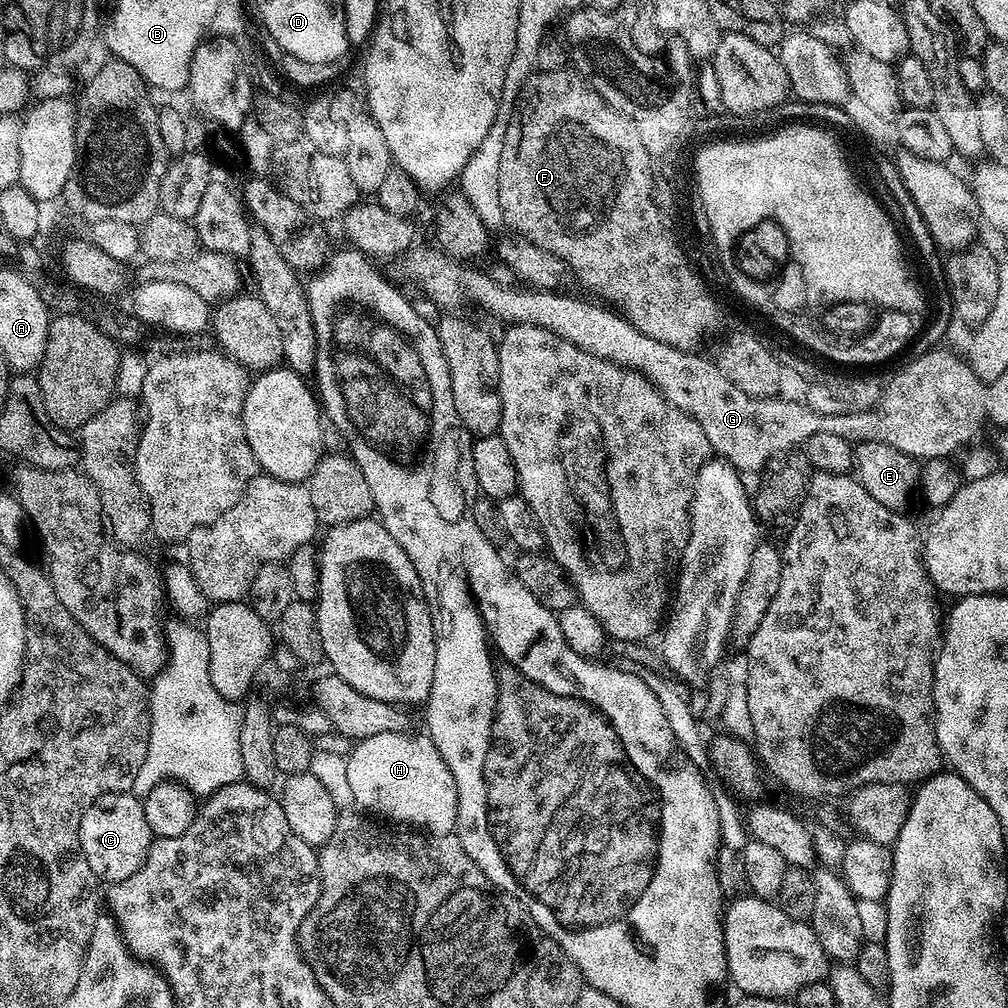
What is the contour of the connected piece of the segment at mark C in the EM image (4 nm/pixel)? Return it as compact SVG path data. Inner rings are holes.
M111 792L98 797L82 818L80 827L82 854L86 854L90 870L94 870L94 874L109 885L130 878L134 870L143 866L153 839L150 826L146 826L146 814L141 797L132 792Z

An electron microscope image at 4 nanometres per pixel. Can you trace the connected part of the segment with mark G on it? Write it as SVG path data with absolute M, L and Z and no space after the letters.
M436 246L413 247L406 258L409 278L438 307L444 308L440 310L460 310L467 300L472 304L485 304L498 319L505 320L505 325L530 324L550 330L550 334L578 346L580 350L641 372L673 406L702 426L702 434L706 434L706 442L710 442L713 453L733 464L741 473L756 472L773 458L799 449L804 441L818 434L816 428L824 428L824 424L828 424L828 420L820 420L820 414L812 416L811 411L804 412L805 407L799 400L776 396L754 398L738 390L734 382L726 381L720 367L709 357L707 360L704 356L695 356L695 351L675 348L642 334L642 330L603 303L566 296L562 290L541 290L533 286L503 288L487 280L482 273L471 272L468 266L461 267Z

